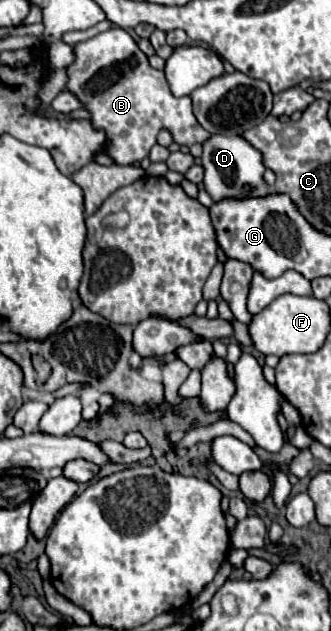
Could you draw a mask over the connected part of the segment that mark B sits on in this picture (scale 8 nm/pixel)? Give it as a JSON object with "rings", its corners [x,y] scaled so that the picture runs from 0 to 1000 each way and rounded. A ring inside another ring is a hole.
{"rings":[[[338,43],[266,65],[230,68],[224,84],[230,97],[205,106],[211,125],[199,141],[242,154],[278,179],[278,195],[326,211],[326,246],[350,258],[393,261],[447,249],[489,201],[520,211],[532,227],[568,233],[586,227],[616,227],[634,217],[634,211],[592,192],[574,154],[526,154],[514,147],[495,116],[447,103],[441,87],[375,46]]]}

